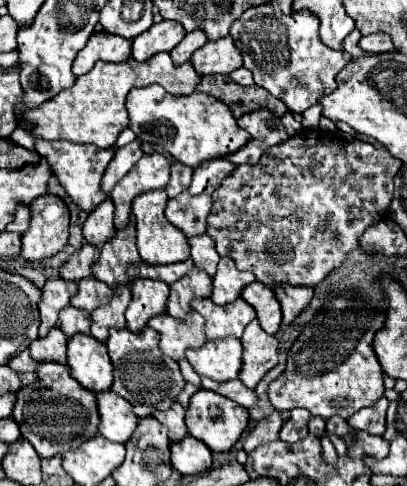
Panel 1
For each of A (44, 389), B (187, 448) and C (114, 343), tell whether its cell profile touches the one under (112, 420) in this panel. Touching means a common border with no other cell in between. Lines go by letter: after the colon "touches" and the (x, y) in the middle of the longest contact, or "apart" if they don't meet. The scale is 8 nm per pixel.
A: touches (97, 413)
B: apart
C: touches (126, 400)

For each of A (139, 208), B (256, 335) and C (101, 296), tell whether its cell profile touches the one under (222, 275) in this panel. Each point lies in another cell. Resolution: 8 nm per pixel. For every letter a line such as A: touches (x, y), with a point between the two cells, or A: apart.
A: apart
B: apart
C: apart

